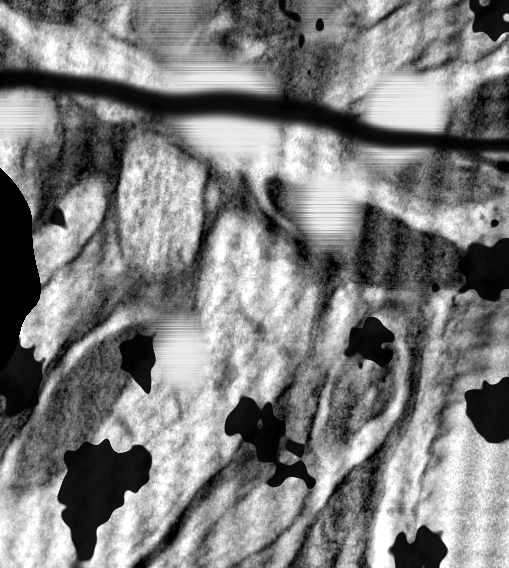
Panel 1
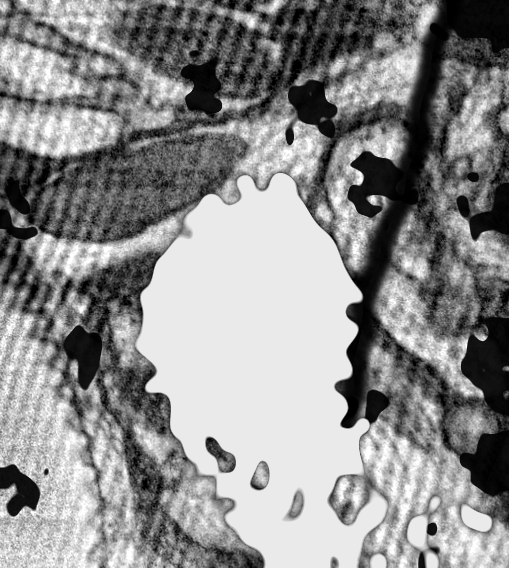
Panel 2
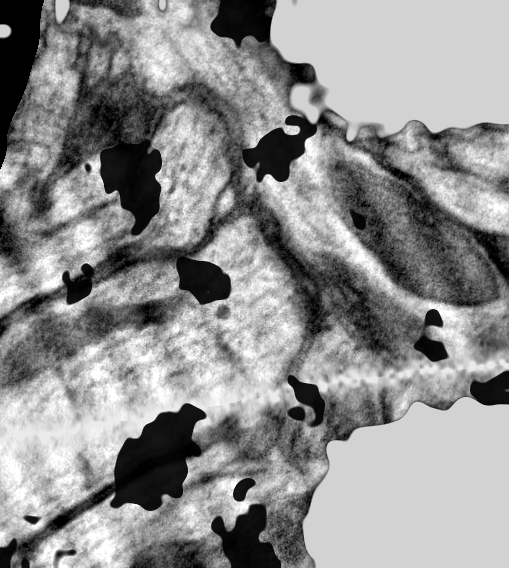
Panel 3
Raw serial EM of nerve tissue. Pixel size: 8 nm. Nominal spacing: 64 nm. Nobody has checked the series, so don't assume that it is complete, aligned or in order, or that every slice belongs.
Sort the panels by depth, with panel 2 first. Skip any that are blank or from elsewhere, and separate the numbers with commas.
2, 3, 1

